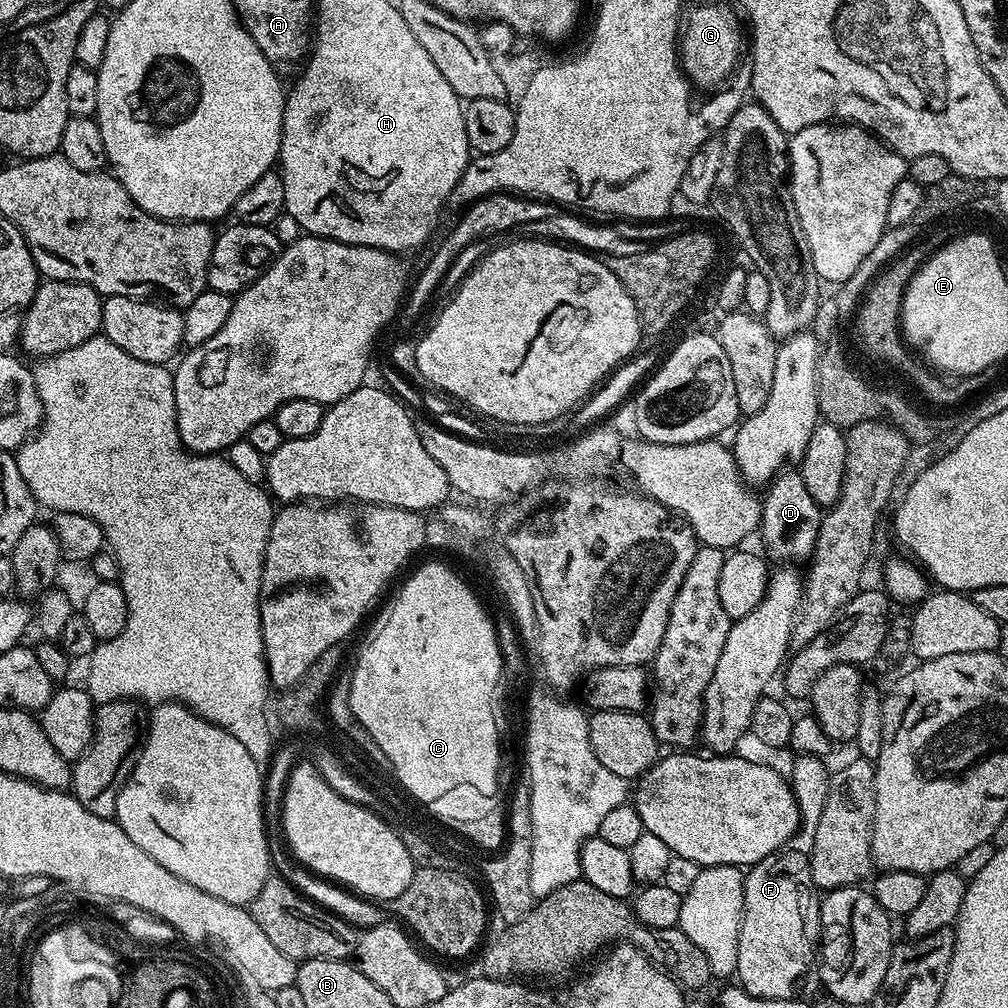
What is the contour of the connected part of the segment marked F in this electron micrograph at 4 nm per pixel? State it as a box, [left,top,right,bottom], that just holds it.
[738,848,820,1000]

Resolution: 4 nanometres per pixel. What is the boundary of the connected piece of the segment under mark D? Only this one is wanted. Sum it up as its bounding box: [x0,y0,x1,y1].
[758,471,822,566]

